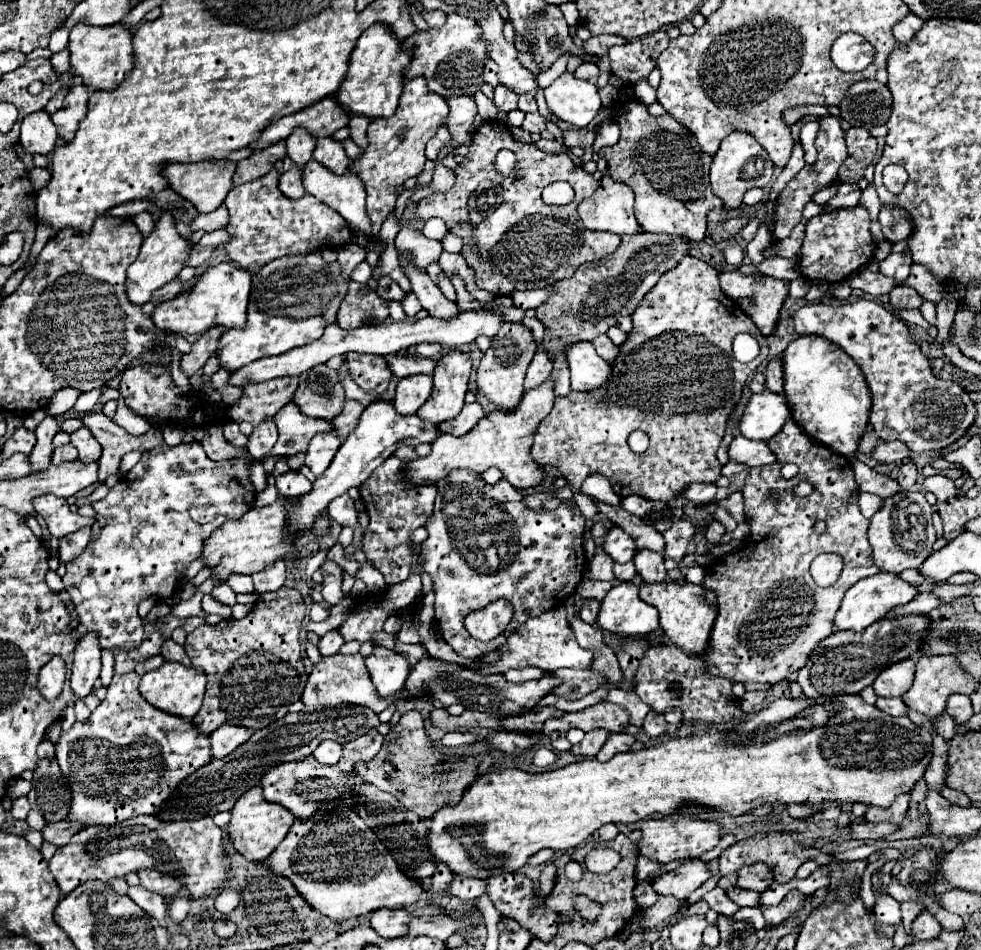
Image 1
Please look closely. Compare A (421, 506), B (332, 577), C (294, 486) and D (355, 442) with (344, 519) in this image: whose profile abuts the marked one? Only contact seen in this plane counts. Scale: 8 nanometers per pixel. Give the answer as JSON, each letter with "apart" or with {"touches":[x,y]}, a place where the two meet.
{"A":{"touches":[363,540]},"B":"apart","C":"apart","D":{"touches":[333,498]}}

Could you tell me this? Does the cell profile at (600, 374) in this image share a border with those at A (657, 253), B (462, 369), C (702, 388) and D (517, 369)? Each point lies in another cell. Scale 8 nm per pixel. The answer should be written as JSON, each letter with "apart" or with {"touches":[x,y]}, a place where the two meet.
{"A":{"touches":[577,341]},"B":"apart","C":{"touches":[598,385]},"D":"apart"}

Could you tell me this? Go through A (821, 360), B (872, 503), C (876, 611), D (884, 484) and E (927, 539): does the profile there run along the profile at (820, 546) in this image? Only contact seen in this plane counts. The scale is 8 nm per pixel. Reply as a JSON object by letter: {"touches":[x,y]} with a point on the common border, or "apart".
{"A":{"touches":[817,441]},"B":{"touches":[860,509]},"C":{"touches":[845,592]},"D":{"touches":[853,475]},"E":{"touches":[871,547]}}

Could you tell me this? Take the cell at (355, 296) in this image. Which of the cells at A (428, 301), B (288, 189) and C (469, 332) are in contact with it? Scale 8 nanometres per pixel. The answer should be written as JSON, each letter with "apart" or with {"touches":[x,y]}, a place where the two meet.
{"A":"apart","B":"apart","C":{"touches":[346,328]}}

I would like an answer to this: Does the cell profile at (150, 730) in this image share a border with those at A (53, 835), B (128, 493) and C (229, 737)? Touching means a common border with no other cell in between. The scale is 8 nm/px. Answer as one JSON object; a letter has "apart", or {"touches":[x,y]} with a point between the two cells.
{"A":{"touches":[75,822]},"B":{"touches":[129,648]},"C":{"touches":[210,746]}}

